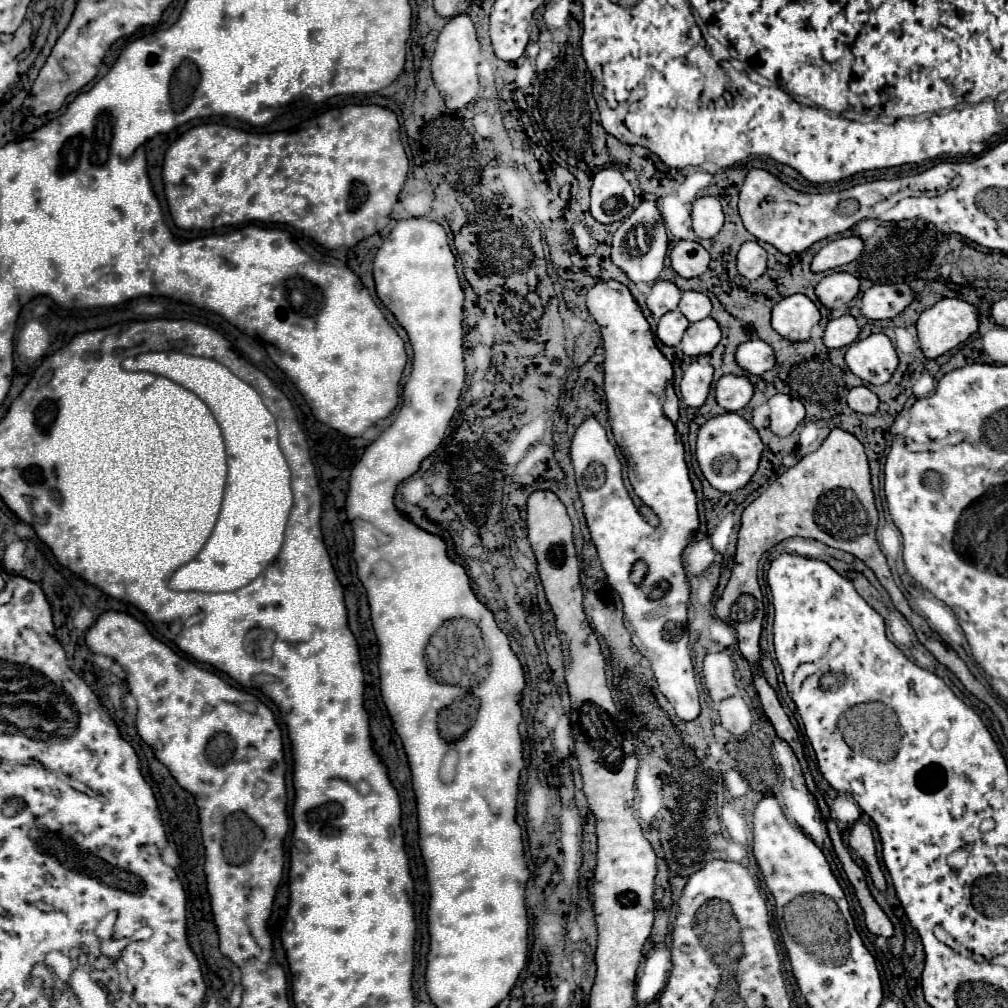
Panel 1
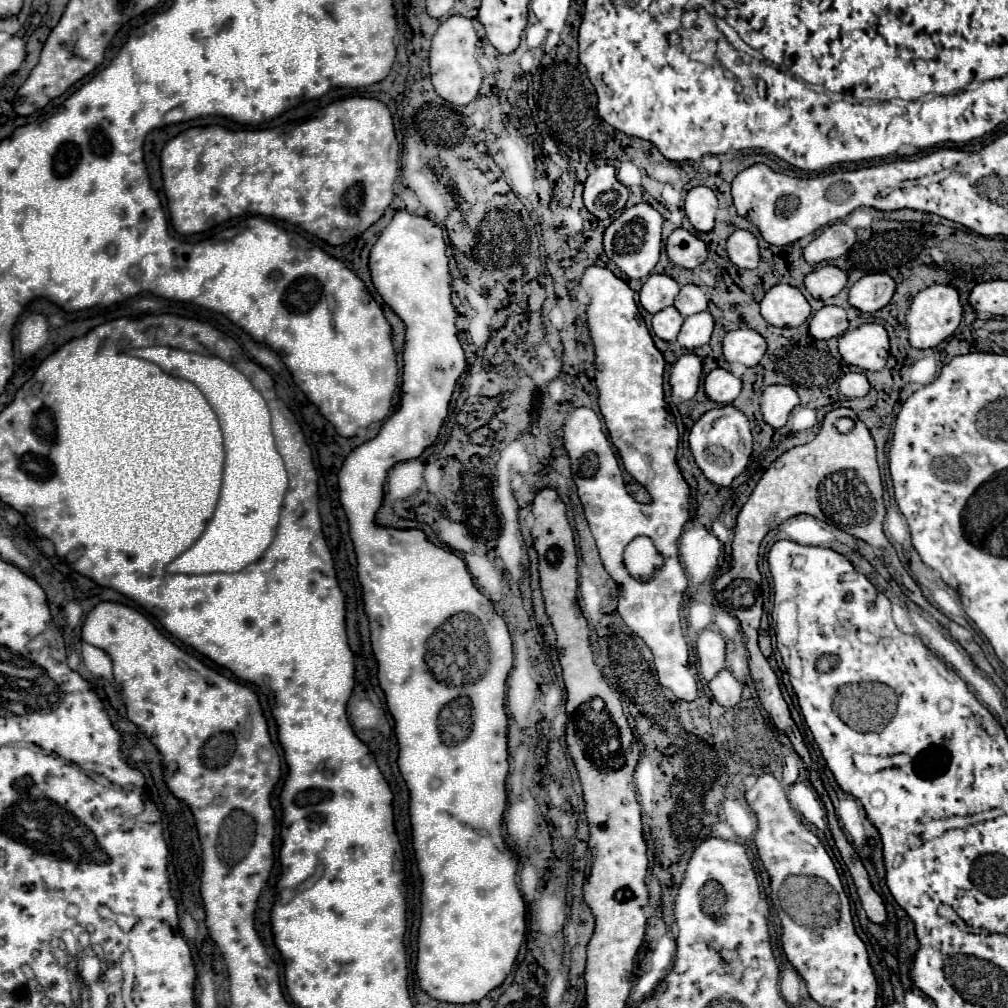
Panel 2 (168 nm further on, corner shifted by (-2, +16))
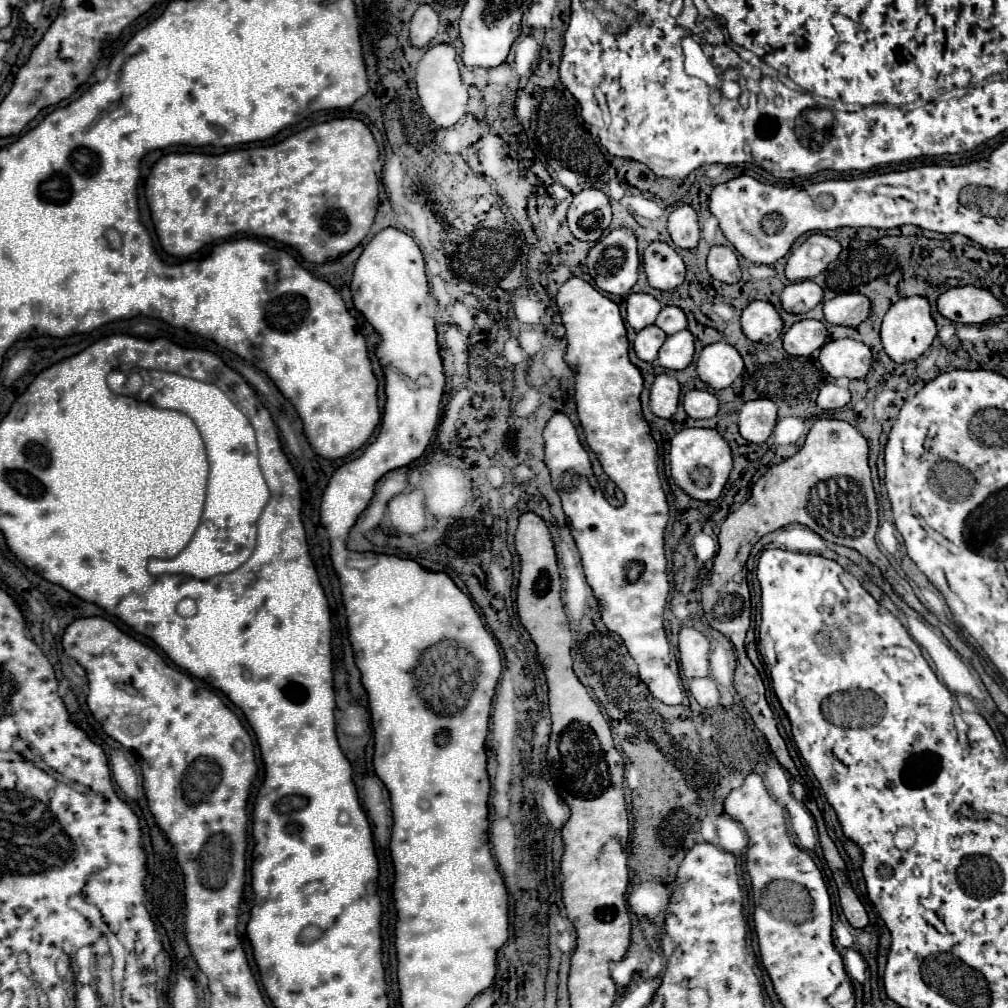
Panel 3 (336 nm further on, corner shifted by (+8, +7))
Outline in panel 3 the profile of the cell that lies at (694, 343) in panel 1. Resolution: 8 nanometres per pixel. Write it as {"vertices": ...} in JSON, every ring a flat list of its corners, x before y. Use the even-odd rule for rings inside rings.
{"vertices":[[683,329,671,337,665,339,665,343,659,349,659,357,657,363,663,369,671,369,671,371,681,371,685,369,695,353,695,345,693,345,693,335,689,329]]}

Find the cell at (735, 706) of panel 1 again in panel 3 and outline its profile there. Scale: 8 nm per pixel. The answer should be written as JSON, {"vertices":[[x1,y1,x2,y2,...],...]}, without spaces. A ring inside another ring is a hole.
{"vertices":[[711,677,689,681,689,691,701,707,715,707,719,705,719,689]]}

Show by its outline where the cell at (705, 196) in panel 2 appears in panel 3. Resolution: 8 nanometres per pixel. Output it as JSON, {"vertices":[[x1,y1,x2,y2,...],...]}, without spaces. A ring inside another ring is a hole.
{"vertices":[[683,205,677,207,669,213,667,229,671,235,673,245,681,249,695,249,699,243,699,223,697,223,697,213,693,207]]}

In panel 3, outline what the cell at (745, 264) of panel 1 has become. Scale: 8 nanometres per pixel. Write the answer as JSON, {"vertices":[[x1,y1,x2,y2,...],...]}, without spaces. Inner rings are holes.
{"vertices":[[711,247,709,257,707,257,707,271,713,279,723,281,723,283,737,283,741,281,741,269,737,255,731,247]]}

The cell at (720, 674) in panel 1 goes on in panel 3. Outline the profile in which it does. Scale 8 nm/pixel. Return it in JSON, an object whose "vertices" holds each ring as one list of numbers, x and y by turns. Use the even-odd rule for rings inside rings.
{"vertices":[[681,627,679,661,687,679,709,675,709,641,701,631,693,627]]}

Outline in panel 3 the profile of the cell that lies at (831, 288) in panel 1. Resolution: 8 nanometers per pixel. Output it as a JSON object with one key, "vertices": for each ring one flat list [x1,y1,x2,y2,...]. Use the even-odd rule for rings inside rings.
{"vertices":[[813,281,791,283,781,291,781,305,787,313,807,313,823,299,823,289]]}

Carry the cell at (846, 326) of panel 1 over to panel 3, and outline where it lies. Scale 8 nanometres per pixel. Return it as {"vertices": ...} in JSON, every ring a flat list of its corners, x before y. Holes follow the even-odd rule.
{"vertices":[[803,319,793,323,783,335,783,349,789,355,811,355,813,351,821,349,821,345,827,339,825,325,821,321]]}

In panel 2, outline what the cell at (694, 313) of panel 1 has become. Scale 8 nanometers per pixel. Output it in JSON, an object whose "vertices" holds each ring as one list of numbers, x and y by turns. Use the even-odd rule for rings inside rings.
{"vertices":[[685,284,681,288,681,292,675,298,675,308,683,314,683,316,691,316,697,312,707,310,707,294,701,286,695,284]]}

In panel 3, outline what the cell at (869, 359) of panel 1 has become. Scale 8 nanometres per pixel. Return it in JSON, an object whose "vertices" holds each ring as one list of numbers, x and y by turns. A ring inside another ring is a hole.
{"vertices":[[833,339,819,349,819,363,833,377,863,379,871,369,871,351,855,339]]}

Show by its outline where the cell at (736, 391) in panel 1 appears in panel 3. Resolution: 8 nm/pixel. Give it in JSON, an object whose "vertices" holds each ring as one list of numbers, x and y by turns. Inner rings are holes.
{"vertices":[[693,389,693,391,685,393,683,407,685,407,685,413,693,419,709,419,717,413,719,403,717,403,717,397,713,393]]}

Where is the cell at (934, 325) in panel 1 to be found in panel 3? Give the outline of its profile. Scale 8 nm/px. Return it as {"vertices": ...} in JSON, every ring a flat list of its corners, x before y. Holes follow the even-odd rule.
{"vertices":[[905,297,889,307,881,323,881,343,885,353,895,363,909,363,923,355,923,351,933,343,937,335,937,325,931,317,931,307,925,297]]}

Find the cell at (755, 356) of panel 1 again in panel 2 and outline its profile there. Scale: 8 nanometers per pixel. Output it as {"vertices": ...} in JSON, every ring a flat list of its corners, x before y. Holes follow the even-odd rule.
{"vertices":[[739,328,723,338,723,356,727,362,759,364,767,350,767,340,751,328]]}

